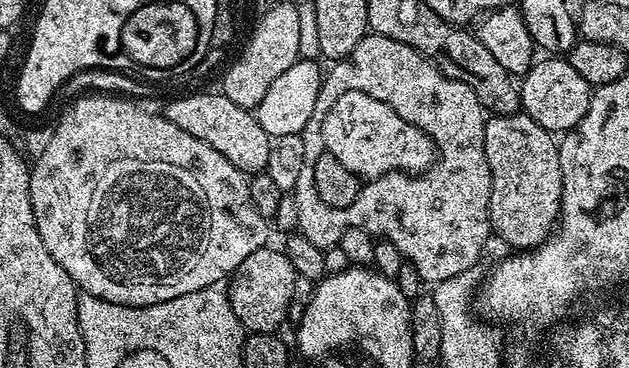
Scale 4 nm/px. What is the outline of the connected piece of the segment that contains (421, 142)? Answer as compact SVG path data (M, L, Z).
M345 91L325 112L321 124L323 147L359 178L370 181L392 172L416 175L429 169L436 160L432 139L408 123L388 103L366 92Z

